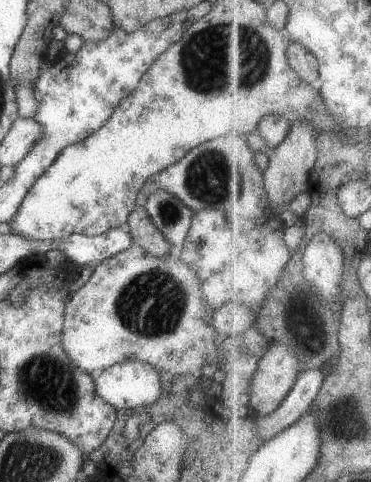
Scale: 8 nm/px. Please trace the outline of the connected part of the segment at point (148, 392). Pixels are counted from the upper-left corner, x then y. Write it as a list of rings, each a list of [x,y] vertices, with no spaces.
[[[128,359],[95,375],[95,391],[102,400],[105,400],[117,410],[148,411],[161,397],[163,391],[161,379],[160,372],[153,366]]]

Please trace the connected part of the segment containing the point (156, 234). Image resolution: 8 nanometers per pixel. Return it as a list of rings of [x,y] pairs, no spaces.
[[[137,206],[130,213],[126,228],[134,245],[145,248],[157,257],[170,255],[173,251],[171,244],[164,238],[144,207]]]

